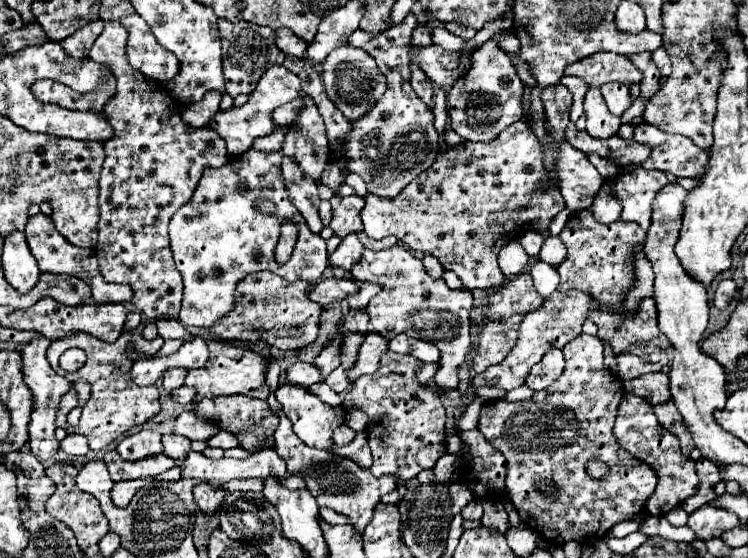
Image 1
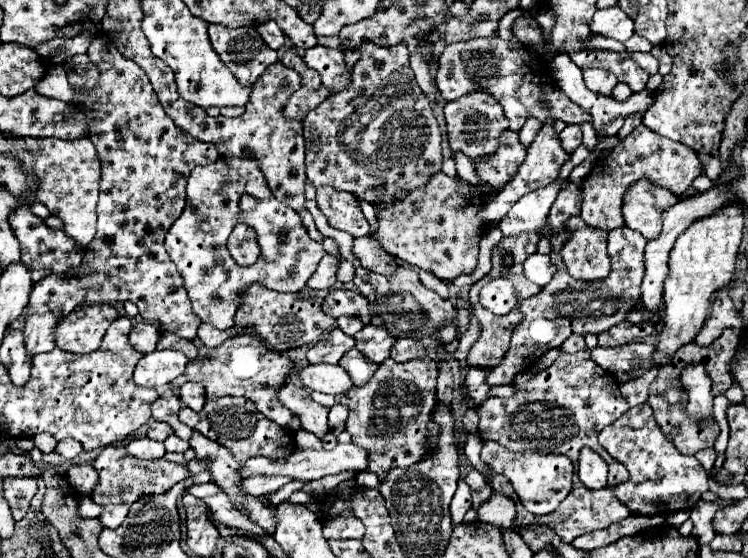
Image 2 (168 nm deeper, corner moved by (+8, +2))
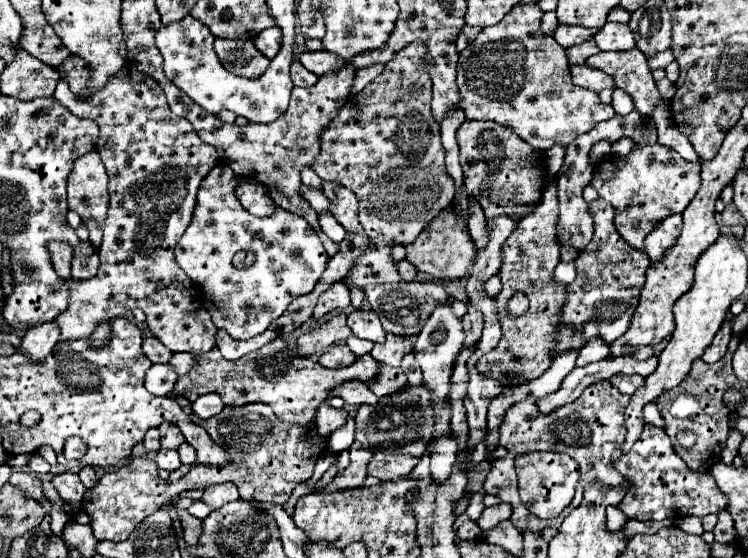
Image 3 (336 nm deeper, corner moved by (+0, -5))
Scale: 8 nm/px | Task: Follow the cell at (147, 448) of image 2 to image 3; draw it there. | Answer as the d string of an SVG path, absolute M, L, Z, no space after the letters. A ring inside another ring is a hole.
M158 451L154 461L160 469L166 469L166 471L176 471L182 465L182 461L178 457L178 451Z

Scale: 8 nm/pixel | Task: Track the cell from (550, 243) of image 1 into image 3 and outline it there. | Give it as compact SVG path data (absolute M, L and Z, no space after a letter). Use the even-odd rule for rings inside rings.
M596 199L590 203L590 213L594 215L594 237L592 241L580 251L576 257L578 277L570 283L570 303L566 303L566 311L562 311L562 319L576 319L562 327L558 335L558 353L564 347L582 347L592 337L602 337L606 343L622 337L630 325L630 319L638 307L640 289L646 281L646 267L650 259L646 253L634 251L626 247L626 241L620 239L614 227L614 207L604 201ZM584 327L584 333L578 329Z

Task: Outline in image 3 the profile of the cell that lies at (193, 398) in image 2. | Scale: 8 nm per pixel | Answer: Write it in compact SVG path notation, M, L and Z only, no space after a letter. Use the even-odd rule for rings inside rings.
M216 393L202 395L202 397L198 397L198 399L192 403L192 411L194 411L200 419L214 417L214 415L218 415L222 409L224 409L224 403L222 403L222 399L220 399Z

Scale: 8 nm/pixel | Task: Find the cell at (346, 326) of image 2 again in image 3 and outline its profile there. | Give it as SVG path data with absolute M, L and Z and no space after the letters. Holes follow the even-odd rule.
M354 335L346 341L346 345L350 347L350 351L352 351L356 357L362 357L362 355L370 353L370 351L372 351L372 347L374 347L370 341L362 341L362 339L354 337Z

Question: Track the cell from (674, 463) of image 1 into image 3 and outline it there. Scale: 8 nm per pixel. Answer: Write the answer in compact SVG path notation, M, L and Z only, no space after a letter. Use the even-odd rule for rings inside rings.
M646 425L640 439L634 443L634 447L630 449L630 453L622 455L622 451L614 451L612 455L612 465L626 477L630 477L634 481L634 487L628 491L628 495L624 497L624 501L620 503L620 511L628 517L628 519L640 519L640 521L664 521L664 519L684 519L690 515L698 515L698 517L706 517L708 513L718 513L724 511L728 507L726 497L722 495L722 491L718 489L718 485L714 483L714 477L710 473L696 473L690 471L686 467L686 463L674 453L674 447L670 443L670 437L666 435L664 429L658 429L654 425Z

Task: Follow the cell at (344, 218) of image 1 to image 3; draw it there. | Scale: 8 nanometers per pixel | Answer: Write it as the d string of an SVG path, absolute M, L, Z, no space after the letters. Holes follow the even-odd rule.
M322 181L322 189L324 189L326 197L330 199L330 213L338 219L338 223L350 233L360 233L362 225L358 221L356 195L350 189L346 189L338 183L330 183L330 181Z

